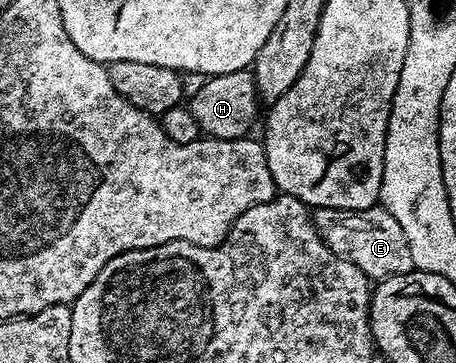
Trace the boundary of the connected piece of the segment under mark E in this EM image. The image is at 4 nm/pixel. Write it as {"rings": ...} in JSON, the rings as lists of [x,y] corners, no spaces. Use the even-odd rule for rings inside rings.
{"rings":[[[382,205],[364,211],[317,207],[313,211],[313,222],[316,233],[323,239],[323,244],[345,261],[353,261],[353,265],[357,265],[357,269],[361,269],[361,273],[365,273],[372,281],[416,270],[413,256],[409,251],[409,242],[402,232],[401,225]]]}

